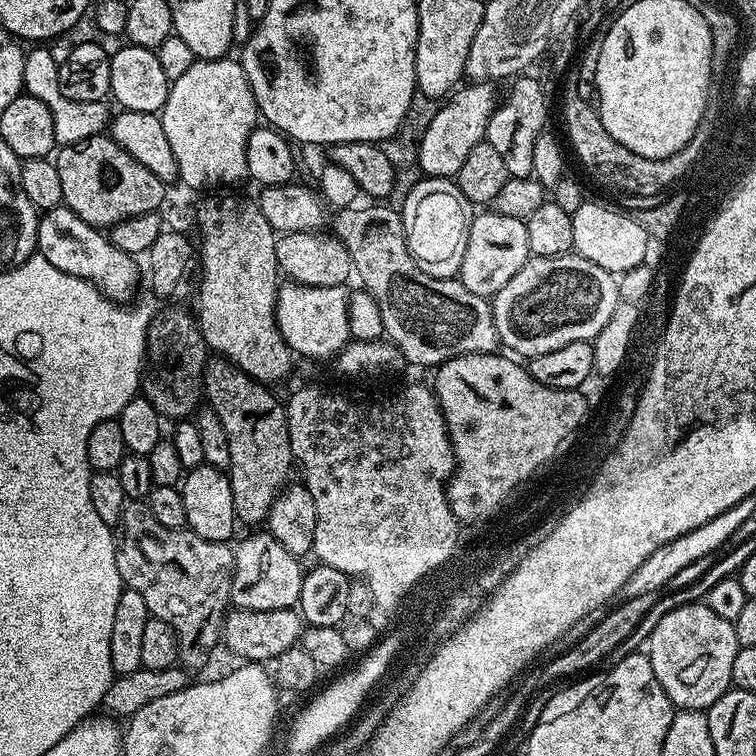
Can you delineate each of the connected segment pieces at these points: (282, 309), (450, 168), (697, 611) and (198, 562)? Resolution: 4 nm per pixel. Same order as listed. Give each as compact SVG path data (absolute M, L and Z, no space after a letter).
M284 282L279 285L276 294L276 321L282 338L297 357L305 356L308 360L328 360L340 355L340 351L350 342L350 318L348 317L349 289L344 284L334 286L310 286Z
M474 82L468 87L470 88L461 87L453 91L450 98L437 107L434 122L426 126L417 160L417 167L423 175L455 177L460 172L462 163L466 162L466 154L470 154L470 150L474 150L474 146L485 139L487 124L498 105L498 97L492 93L491 83Z
M697 602L683 604L681 608L670 610L670 614L666 614L662 622L654 626L654 630L648 636L646 655L662 690L666 690L677 709L707 710L714 702L718 702L718 698L722 698L724 692L733 687L734 658L740 653L740 649L732 621L718 618L718 614L714 614L714 610L710 610L707 604Z
M128 502L118 525L116 565L120 583L124 588L133 588L142 594L149 613L172 627L179 648L179 663L192 670L204 660L204 655L222 640L224 617L232 599L235 551L225 542L202 538L197 532L179 528L170 530L150 514L147 503Z

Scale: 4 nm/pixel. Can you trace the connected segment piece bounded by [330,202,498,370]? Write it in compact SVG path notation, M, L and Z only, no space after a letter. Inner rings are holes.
M384 202L369 204L369 208L339 209L333 220L331 217L330 228L332 224L336 239L346 246L355 275L364 283L363 291L378 302L384 336L396 345L401 357L432 370L455 356L496 352L498 341L491 303L483 296L470 294L458 278L443 280L418 270L406 246L403 215Z

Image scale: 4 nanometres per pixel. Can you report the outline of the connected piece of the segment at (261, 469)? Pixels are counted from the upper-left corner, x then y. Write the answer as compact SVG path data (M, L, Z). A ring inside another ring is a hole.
M223 358L209 359L208 367L204 369L203 395L206 397L207 407L212 408L222 422L230 444L230 464L226 471L232 482L236 518L241 525L263 525L268 519L270 506L289 483L288 475L291 474L292 468L294 472L294 457L288 433L288 414L282 400L272 392L275 391L271 387L261 384L258 380L250 379L242 369L236 368Z

